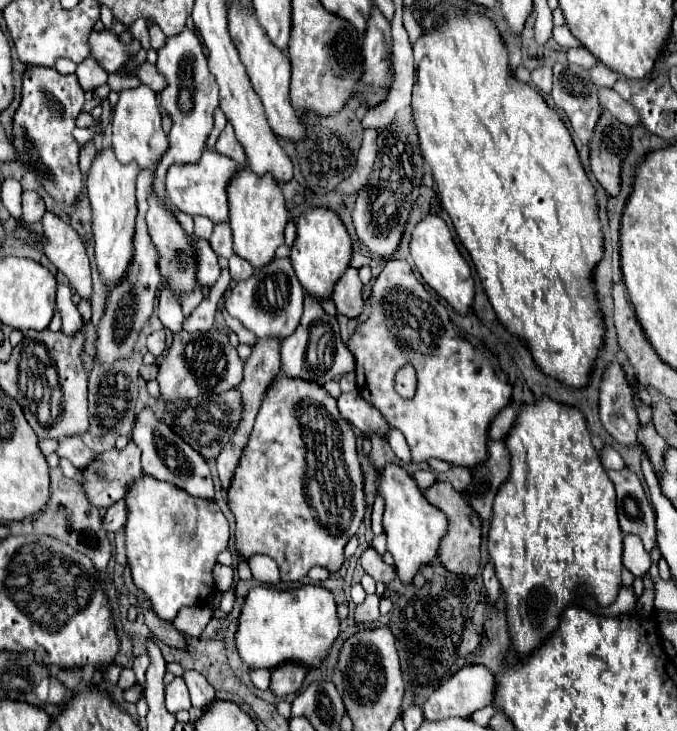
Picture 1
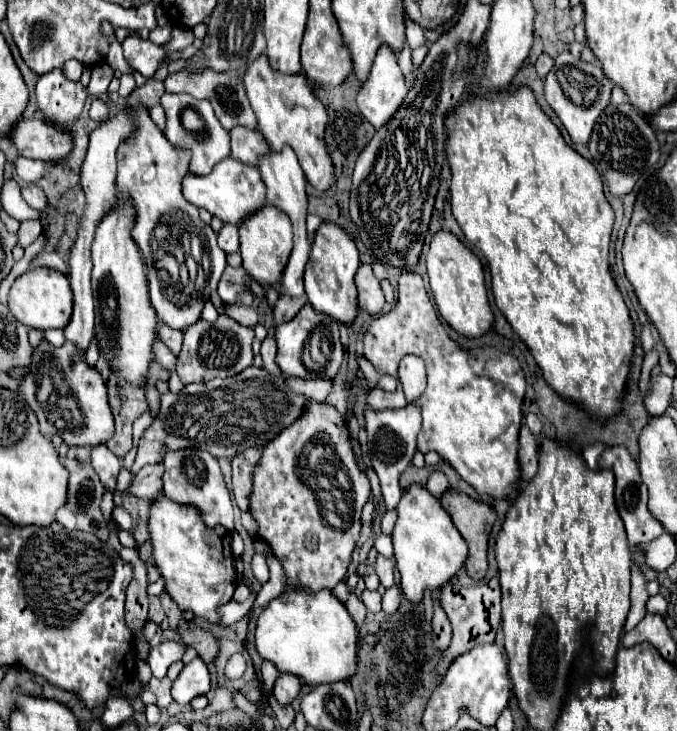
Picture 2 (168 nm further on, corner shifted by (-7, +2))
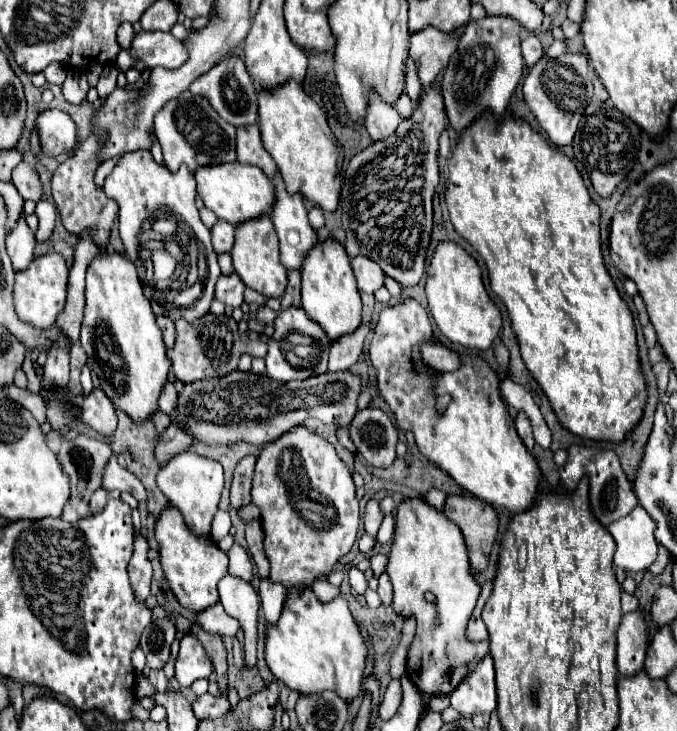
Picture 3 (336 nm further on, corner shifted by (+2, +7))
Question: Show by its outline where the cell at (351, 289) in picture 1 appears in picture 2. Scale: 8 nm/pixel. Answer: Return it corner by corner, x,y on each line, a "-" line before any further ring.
370,263
360,265
360,269
356,273
356,287
358,287
360,311
366,311
370,315
380,313
384,307
384,293
382,293
380,281
372,273

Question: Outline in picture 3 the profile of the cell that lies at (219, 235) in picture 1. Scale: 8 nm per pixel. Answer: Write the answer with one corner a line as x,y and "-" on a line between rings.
219,220
213,228
213,248
217,254
221,252
229,252
231,246
233,246
233,234
235,234
235,226
231,222
225,222
225,220

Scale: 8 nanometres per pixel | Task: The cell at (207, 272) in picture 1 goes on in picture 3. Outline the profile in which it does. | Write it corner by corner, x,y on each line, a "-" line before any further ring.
231,272
229,276
221,274
215,286
215,298
221,300
223,304
237,308
243,304
243,292
245,292
245,284
239,280
237,272

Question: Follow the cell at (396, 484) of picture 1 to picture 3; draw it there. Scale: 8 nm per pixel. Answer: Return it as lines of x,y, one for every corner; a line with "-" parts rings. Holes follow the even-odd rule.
405,498
395,516
387,574
393,584
395,612
417,618
417,632
407,650
411,680
425,694
449,694
457,686
457,680
469,672
469,660
477,660
489,646
487,640
477,644
465,640
465,628
481,588
469,572
461,530
423,498
-
427,592
435,596
431,604
425,602

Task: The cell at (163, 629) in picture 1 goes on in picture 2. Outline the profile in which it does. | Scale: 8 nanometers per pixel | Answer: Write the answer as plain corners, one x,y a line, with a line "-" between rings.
184,621
182,627
180,627
180,635
182,635
184,645
194,647
196,653
202,657
204,663
210,665
210,663
216,659
220,645
218,645
218,639
216,639
210,631
198,627
198,625
192,623
192,621
190,621
190,623

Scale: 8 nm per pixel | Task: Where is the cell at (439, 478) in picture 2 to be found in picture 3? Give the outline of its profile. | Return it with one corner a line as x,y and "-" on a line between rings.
437,488
437,490
429,490
429,492
427,492
423,498
425,498
425,502
427,502
427,504
431,504
433,508
441,510
441,508
443,508
443,504
445,504
447,494
445,494
443,490
439,490
439,488

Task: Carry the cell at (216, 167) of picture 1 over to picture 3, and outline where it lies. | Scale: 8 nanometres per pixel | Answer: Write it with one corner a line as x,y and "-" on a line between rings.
241,162
211,164
197,168
193,176
197,182
197,194
205,202
205,208
215,212
217,218
229,220
233,226
263,216
273,206
273,184
257,166
245,166

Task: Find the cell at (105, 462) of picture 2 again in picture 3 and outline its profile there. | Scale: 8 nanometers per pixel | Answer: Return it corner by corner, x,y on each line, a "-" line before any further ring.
111,456
111,460
107,462
107,466
103,468
103,476
101,476
101,486
105,490
117,490
117,492
129,492
131,496
135,496
139,502
147,500
145,488
141,484
141,480
137,476
133,476
131,472
127,472
125,468
121,468
117,464
117,456

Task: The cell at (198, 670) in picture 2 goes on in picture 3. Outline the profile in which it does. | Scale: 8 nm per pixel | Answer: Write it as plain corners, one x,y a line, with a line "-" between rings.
185,634
181,640
177,662
175,662
175,678
179,686
189,688
195,680
209,678
211,672
213,672
213,666
203,646
191,634

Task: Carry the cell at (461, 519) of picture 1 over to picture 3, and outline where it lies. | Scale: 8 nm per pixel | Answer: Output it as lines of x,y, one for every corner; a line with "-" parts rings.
447,496
443,514
461,528
473,570
485,570
497,534
495,508
473,496

